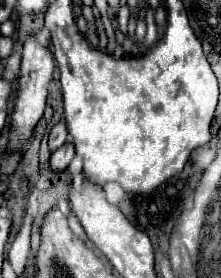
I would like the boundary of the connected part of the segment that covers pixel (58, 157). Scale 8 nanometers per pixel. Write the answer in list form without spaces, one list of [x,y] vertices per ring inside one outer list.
[[[67,140],[59,150],[55,150],[55,152],[51,154],[51,168],[53,168],[55,172],[65,170],[65,168],[69,166],[69,162],[71,162],[73,156],[75,156],[75,146],[73,146],[71,140]]]

